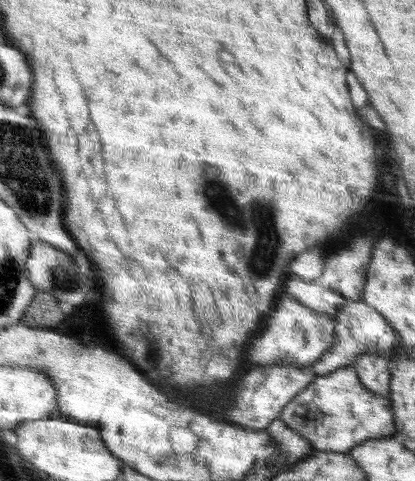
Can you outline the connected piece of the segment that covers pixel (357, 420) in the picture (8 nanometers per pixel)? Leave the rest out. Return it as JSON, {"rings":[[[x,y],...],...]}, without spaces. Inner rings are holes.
{"rings":[[[353,366],[340,367],[325,376],[316,376],[284,406],[280,418],[290,429],[305,437],[314,449],[347,452],[370,438],[397,439],[391,398],[366,389]]]}

